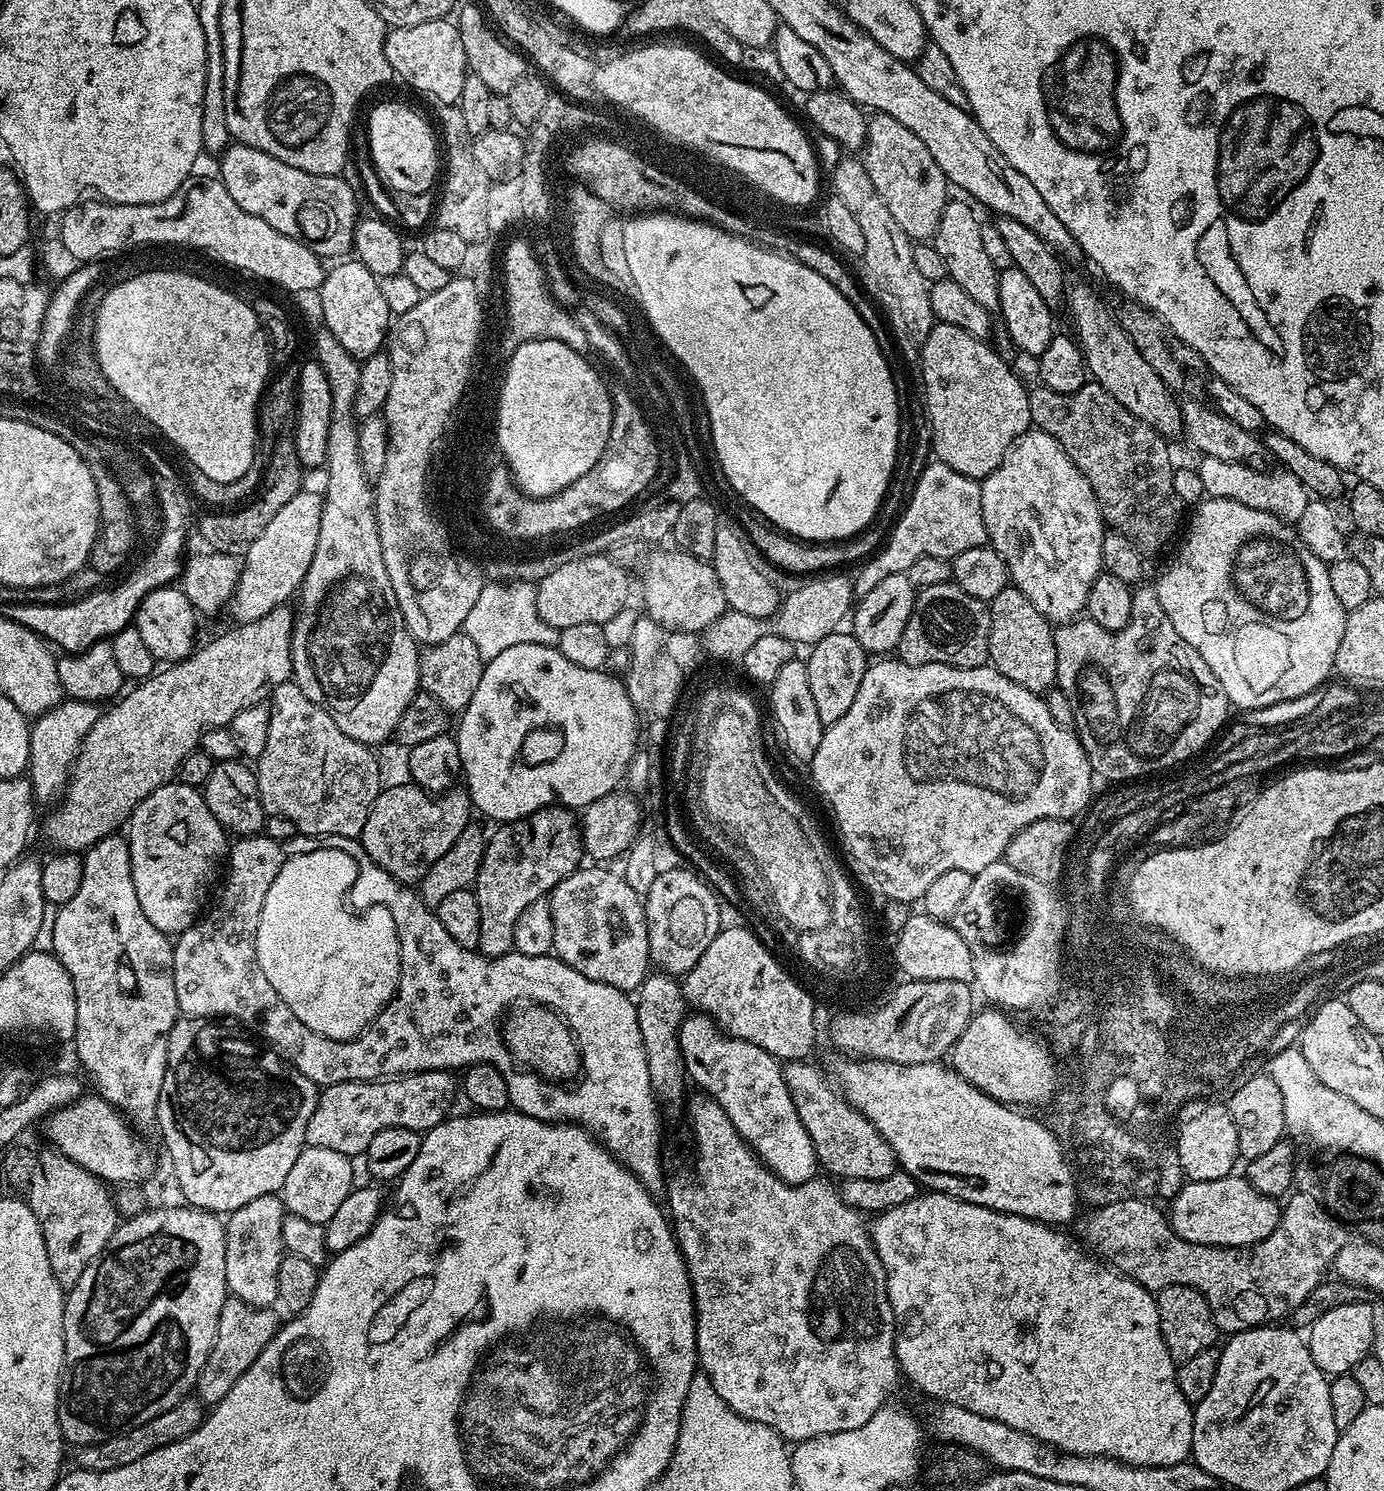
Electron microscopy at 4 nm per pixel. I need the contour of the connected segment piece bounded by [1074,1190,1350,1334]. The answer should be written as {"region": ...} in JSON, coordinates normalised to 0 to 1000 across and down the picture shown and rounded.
{"region":[[[947,799],[936,799],[930,803],[931,808],[927,808],[922,824],[912,830],[912,833],[902,834],[899,837],[881,837],[851,830],[843,815],[839,811],[837,813],[832,804],[804,804],[795,813],[795,822],[789,822],[788,819],[780,817],[777,819],[776,823],[780,826],[780,831],[784,832],[783,834],[787,840],[805,849],[806,852],[822,860],[830,867],[839,867],[842,863],[860,863],[866,865],[873,871],[879,891],[884,895],[892,895],[927,886],[925,885],[927,883],[928,885],[933,883],[934,879],[941,876],[941,873],[944,873],[944,871],[947,871],[949,865],[958,858],[965,847],[965,842],[975,831],[975,824],[951,806]]]}

